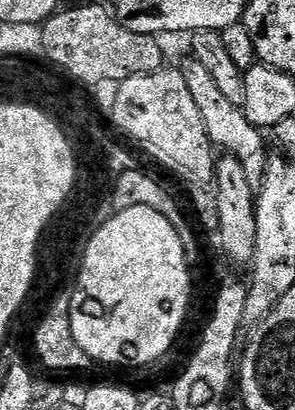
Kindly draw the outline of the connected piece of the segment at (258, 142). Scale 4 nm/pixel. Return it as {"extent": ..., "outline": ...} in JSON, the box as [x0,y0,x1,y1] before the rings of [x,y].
{"extent":[180,56,270,188],"outline":[[[193,56],[186,58],[183,63],[181,62],[180,69],[202,114],[207,133],[213,145],[220,150],[221,148],[224,149],[222,151],[227,155],[238,159],[244,167],[249,184],[254,188],[261,187],[268,171],[268,161],[270,159],[270,152],[268,152],[263,138],[265,135],[261,132],[261,129],[256,128],[249,122],[239,105],[230,102],[230,98],[226,97],[222,90],[219,90],[218,84],[214,82],[214,78],[210,76],[209,70],[202,65],[202,62],[198,62]]]}

